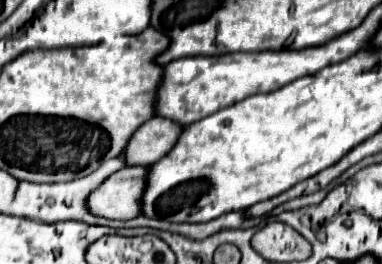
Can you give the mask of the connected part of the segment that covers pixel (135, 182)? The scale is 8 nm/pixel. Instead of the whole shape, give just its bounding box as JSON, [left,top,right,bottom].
[88,166,146,220]

